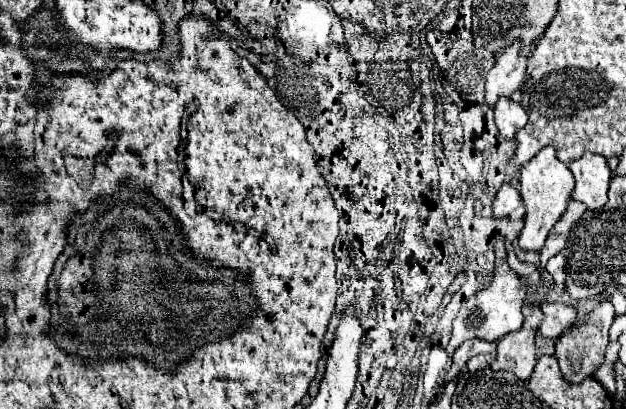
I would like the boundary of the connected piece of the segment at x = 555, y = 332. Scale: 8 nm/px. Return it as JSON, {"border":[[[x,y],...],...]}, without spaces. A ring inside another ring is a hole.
{"border":[[[540,304],[546,318],[542,322],[542,328],[538,328],[538,332],[542,332],[542,336],[546,338],[558,338],[566,328],[572,328],[574,324],[578,324],[580,316],[576,312],[574,306],[568,306],[568,304]]]}

